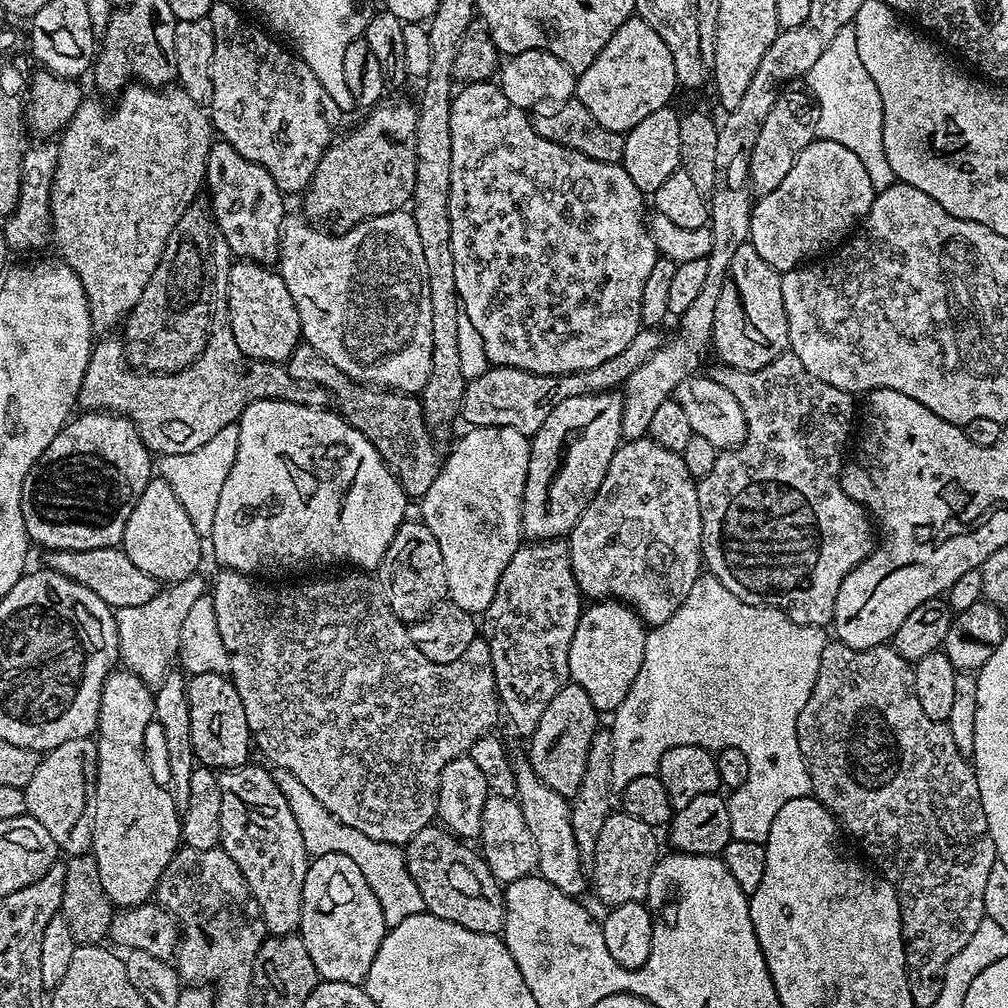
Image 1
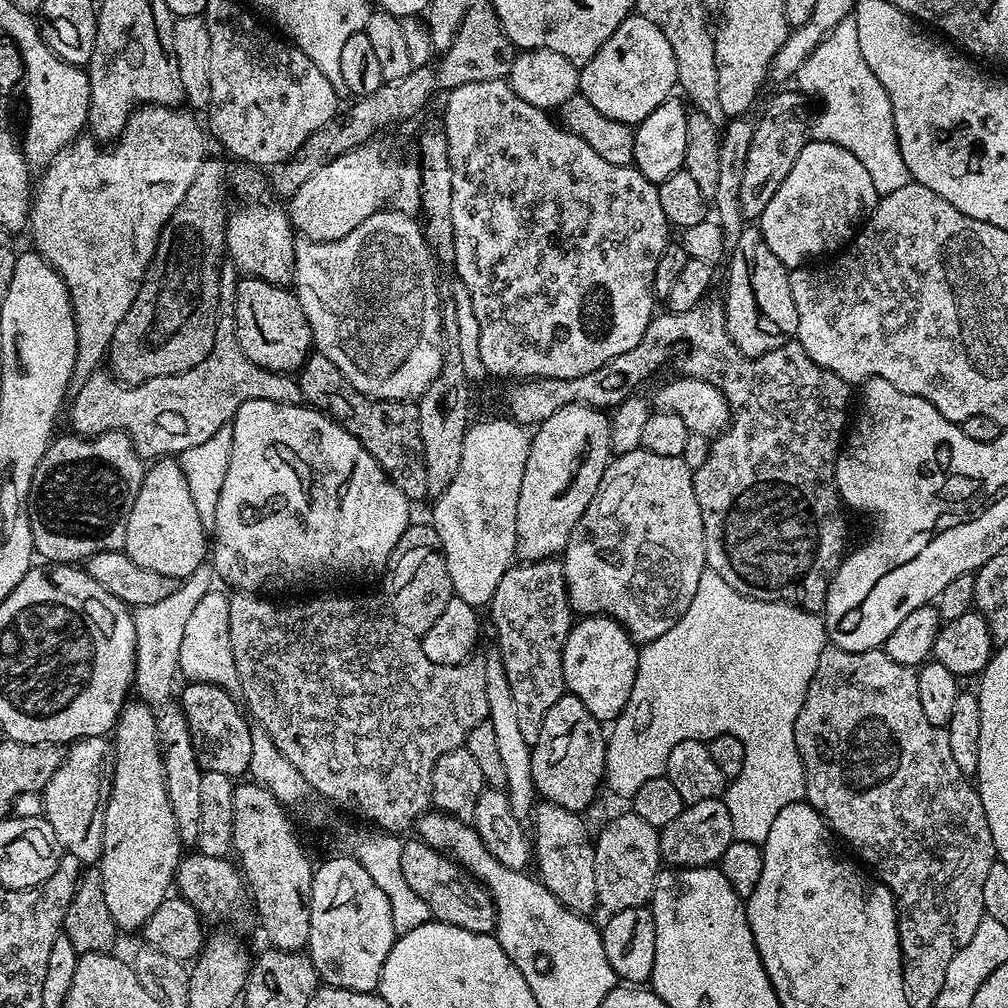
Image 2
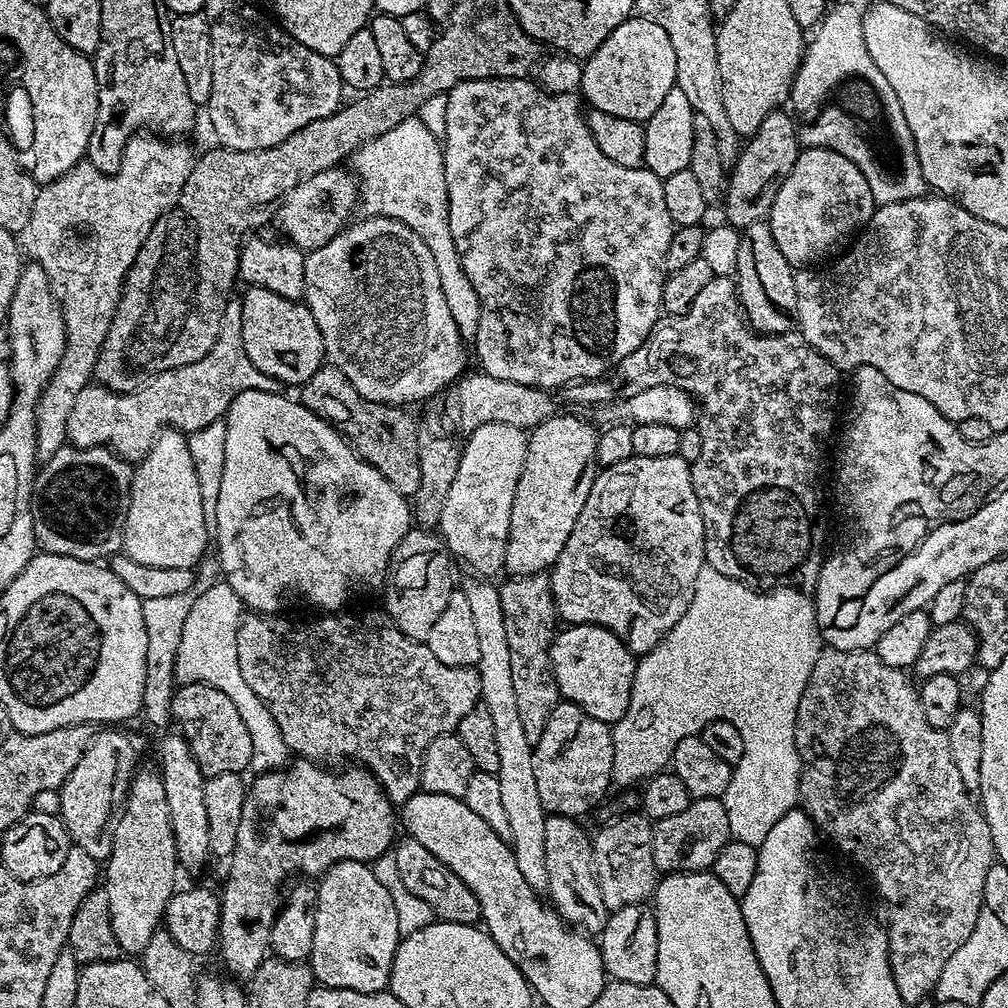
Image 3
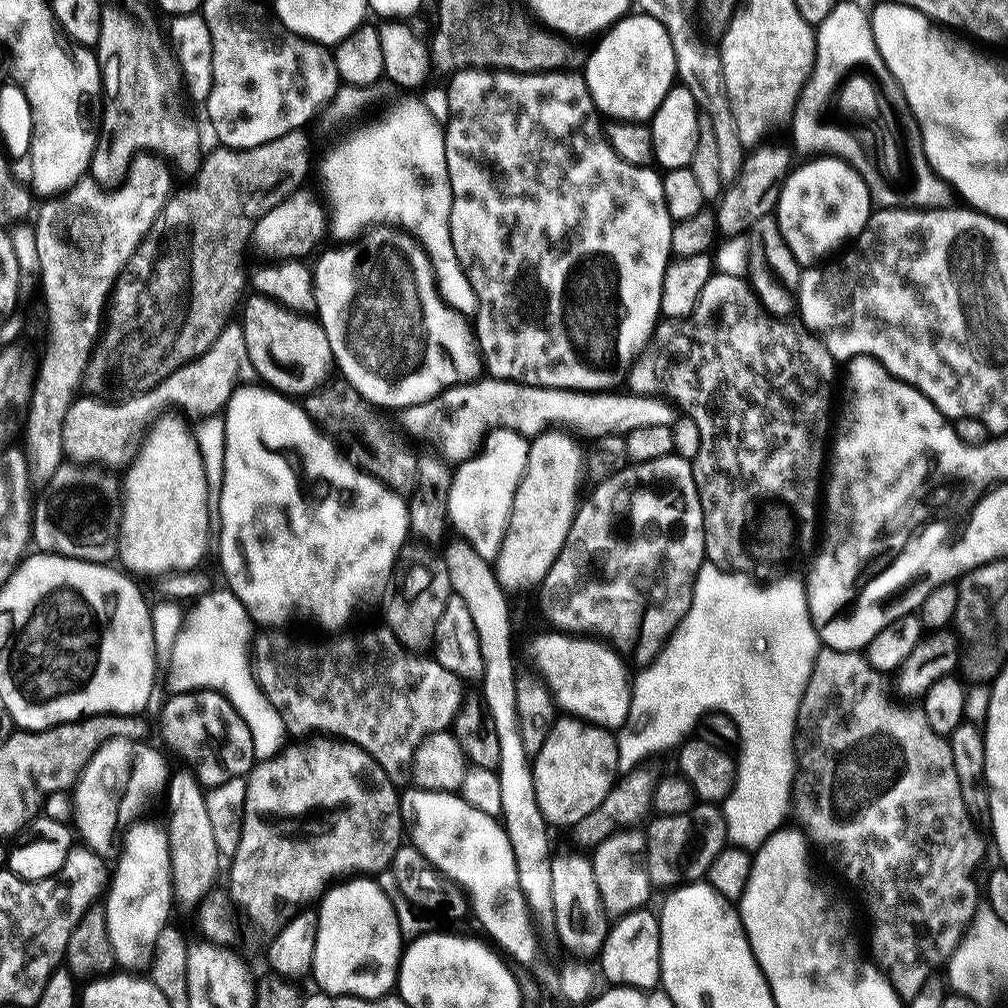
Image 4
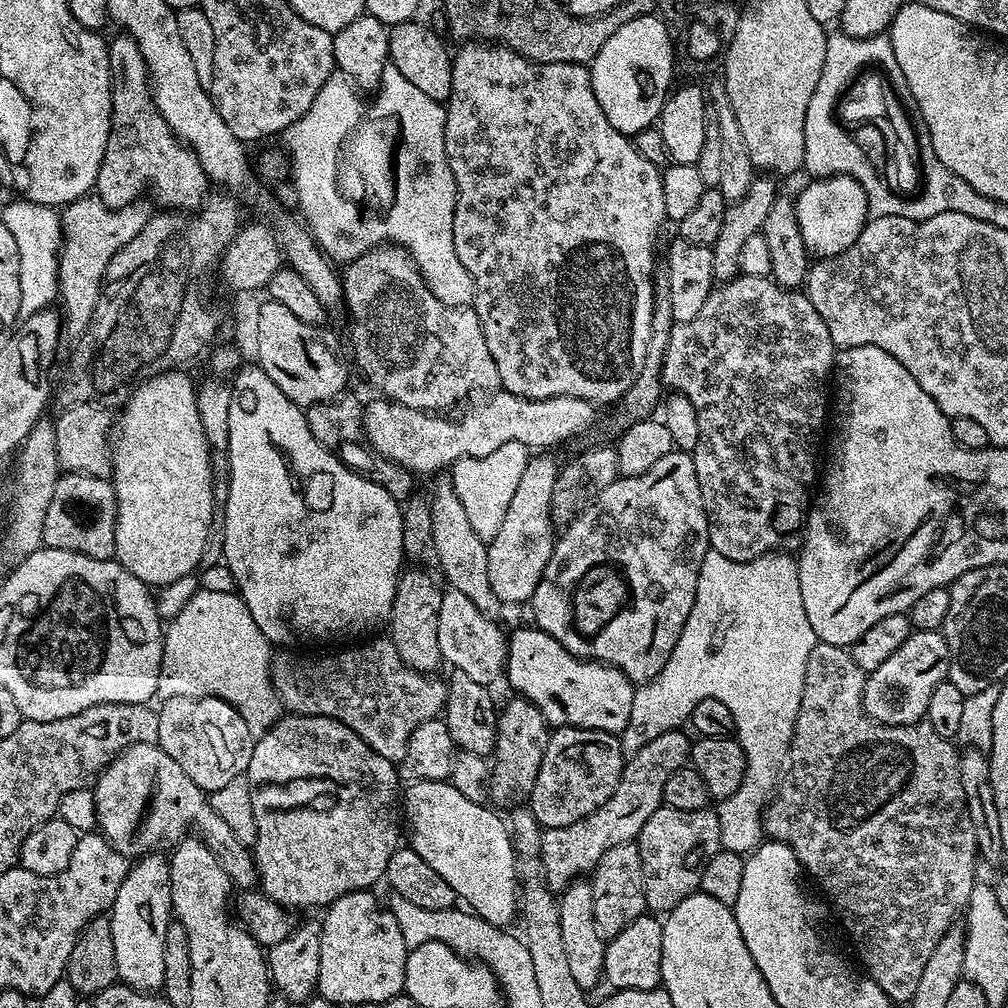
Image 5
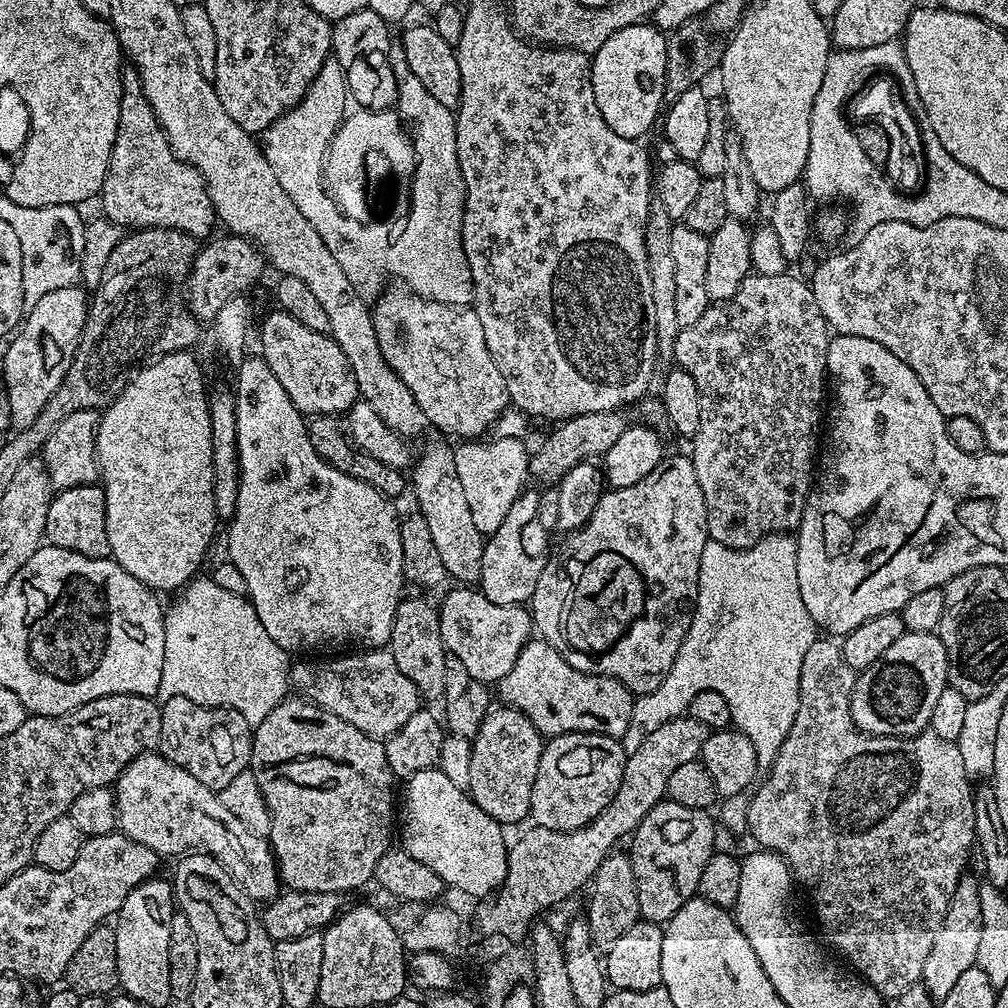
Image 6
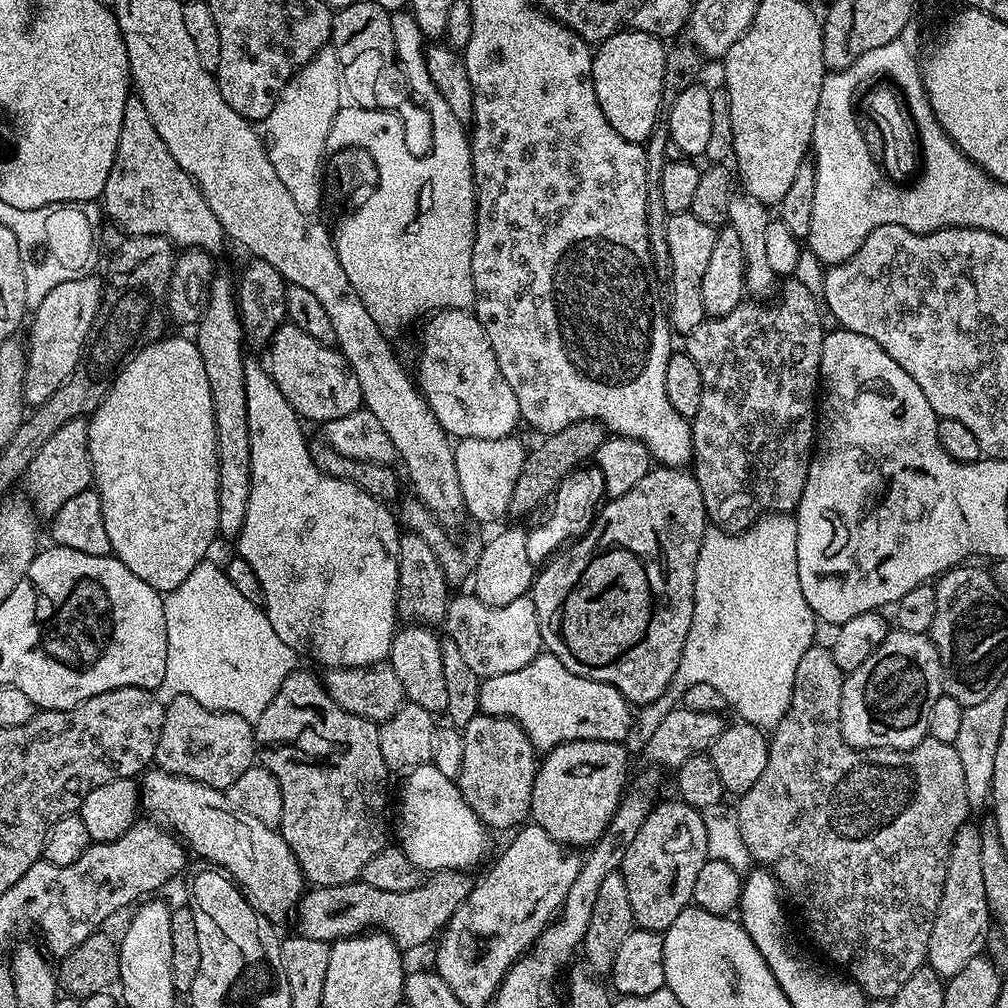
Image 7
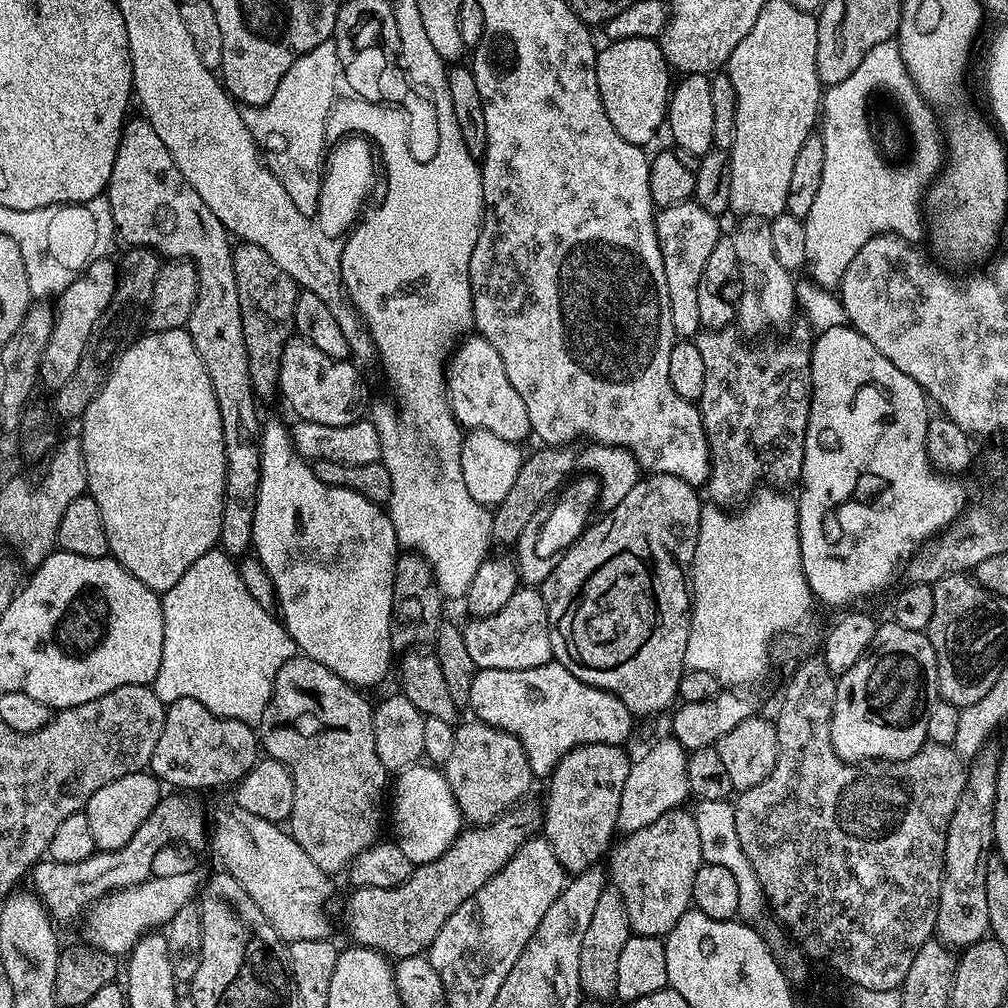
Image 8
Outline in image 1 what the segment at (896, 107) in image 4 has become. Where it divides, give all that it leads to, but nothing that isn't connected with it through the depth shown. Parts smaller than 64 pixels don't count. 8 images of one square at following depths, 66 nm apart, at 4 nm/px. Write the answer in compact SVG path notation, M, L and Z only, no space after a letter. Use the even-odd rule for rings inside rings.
M855 23L844 25L838 30L830 46L819 55L818 62L811 66L806 82L807 91L820 110L816 123L819 139L838 142L838 146L854 150L862 166L866 166L866 174L870 174L872 185L877 190L889 188L894 177L882 142L884 107L878 86L874 86L874 78L866 74L866 66L862 66L862 58L858 58Z

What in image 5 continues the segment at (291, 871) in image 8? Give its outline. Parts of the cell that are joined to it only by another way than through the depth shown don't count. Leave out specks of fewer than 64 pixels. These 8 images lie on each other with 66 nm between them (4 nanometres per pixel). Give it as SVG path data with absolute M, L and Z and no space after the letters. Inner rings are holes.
M135 744L125 752L118 753L108 763L108 767L95 777L94 793L98 831L114 846L114 850L118 850L124 856L139 858L145 854L167 853L189 835L188 824L197 824L201 832L199 835L220 859L222 870L226 870L237 889L248 890L257 883L258 873L253 853L230 835L218 814L214 814L211 799L197 784L190 782L190 778L186 778L182 766L178 766L178 762L174 762L174 758L167 756L156 744Z

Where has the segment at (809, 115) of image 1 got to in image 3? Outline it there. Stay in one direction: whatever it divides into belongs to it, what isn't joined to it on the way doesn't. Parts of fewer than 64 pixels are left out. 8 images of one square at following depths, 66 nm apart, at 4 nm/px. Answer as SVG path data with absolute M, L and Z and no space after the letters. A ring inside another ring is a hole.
M784 110L771 112L755 134L747 137L735 164L731 165L722 209L725 216L723 219L733 229L742 230L751 223L763 221L772 211L774 198L782 182L786 182L790 170L794 170L794 162L800 157L802 145L798 139L797 121L789 116Z

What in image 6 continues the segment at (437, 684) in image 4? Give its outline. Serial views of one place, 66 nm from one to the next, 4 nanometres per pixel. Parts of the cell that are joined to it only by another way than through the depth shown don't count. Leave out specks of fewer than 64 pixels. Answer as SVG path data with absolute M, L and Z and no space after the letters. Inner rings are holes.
M387 647L352 650L331 658L316 658L313 664L293 663L290 668L290 684L301 697L325 708L330 714L338 714L350 726L373 738L393 736L410 718L421 711L420 691L398 670L391 651Z

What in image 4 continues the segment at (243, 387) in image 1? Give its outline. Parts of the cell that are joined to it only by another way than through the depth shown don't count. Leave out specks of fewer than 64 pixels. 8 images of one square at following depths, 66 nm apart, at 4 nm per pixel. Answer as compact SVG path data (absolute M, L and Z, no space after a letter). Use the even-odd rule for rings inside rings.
M230 322L200 357L174 370L174 374L167 376L149 392L129 395L121 399L124 400L121 404L112 404L116 402L93 398L87 394L73 400L62 422L65 457L77 464L111 465L113 469L123 469L136 455L149 422L161 410L167 409L164 408L167 404L180 406L179 411L189 417L194 416L192 418L216 414L227 404L233 390L251 381L253 376L244 329L239 323Z

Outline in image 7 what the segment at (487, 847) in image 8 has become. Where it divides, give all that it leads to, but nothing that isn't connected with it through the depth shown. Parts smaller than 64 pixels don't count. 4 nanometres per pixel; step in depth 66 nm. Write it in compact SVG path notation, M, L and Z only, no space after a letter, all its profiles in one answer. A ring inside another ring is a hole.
M449 870L429 875L421 879L414 890L391 892L378 890L365 884L363 879L351 880L349 884L338 886L316 886L300 897L294 914L298 920L297 933L315 941L340 940L358 936L367 930L387 933L402 952L412 950L433 940L448 924L448 919L458 910L458 906L470 894L473 881L464 870Z

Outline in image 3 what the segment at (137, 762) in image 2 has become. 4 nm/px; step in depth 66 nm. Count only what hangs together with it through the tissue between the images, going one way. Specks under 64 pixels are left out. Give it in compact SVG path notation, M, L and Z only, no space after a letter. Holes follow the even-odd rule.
M144 772L140 780L138 776L131 781L126 803L110 832L112 852L106 861L110 922L114 928L114 938L124 954L143 954L150 938L161 927L164 907L177 887L176 847L166 790L163 779L153 772Z

